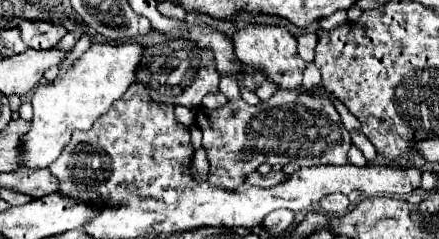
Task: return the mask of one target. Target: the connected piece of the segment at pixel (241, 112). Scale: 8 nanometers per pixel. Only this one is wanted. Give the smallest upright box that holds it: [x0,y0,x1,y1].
[195,89,349,189]

